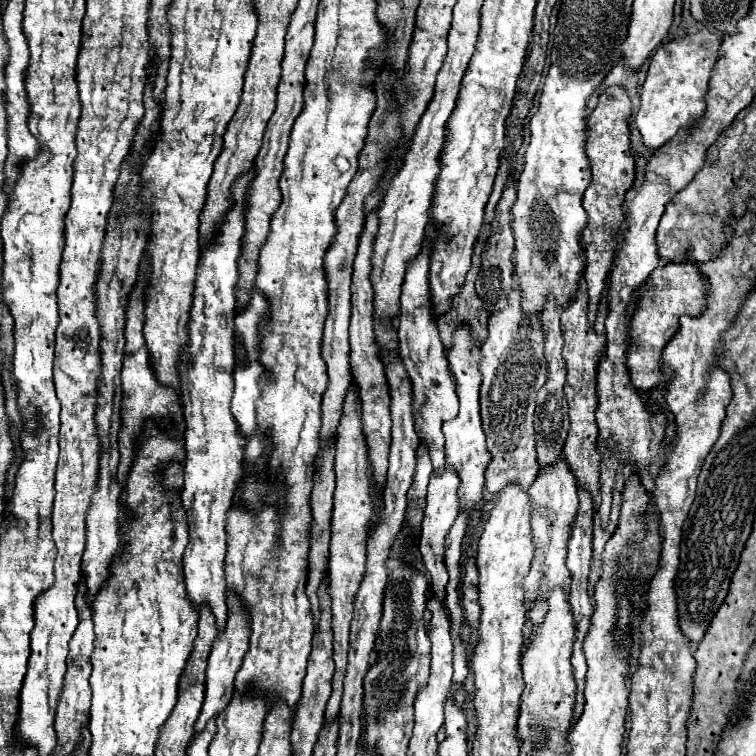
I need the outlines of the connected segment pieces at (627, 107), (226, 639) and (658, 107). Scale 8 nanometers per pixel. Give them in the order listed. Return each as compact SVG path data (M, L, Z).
M610 86L606 88L600 98L598 98L598 106L592 110L590 118L588 118L588 146L586 146L586 154L590 158L590 168L592 168L592 182L584 192L584 200L582 206L588 214L588 224L582 232L582 248L584 248L584 256L586 256L586 268L584 268L584 278L588 284L588 296L590 296L590 304L588 304L588 320L594 322L596 318L596 310L598 310L598 302L600 302L600 294L604 290L604 280L606 274L612 266L612 250L614 250L614 236L612 232L616 232L616 228L620 226L620 222L624 220L624 212L622 212L622 202L624 196L628 192L628 188L634 182L634 174L636 174L636 162L630 150L630 130L628 130L628 116L632 110L632 102L630 102L630 94L624 86Z
M234 592L226 594L226 602L228 602L228 622L226 622L224 632L218 634L218 638L214 640L214 646L212 646L212 652L210 652L210 658L208 658L208 668L206 668L206 698L204 698L204 706L202 706L200 718L194 724L196 734L200 734L206 728L206 724L212 718L216 718L230 704L232 694L234 694L232 680L236 678L236 672L240 670L240 664L242 664L242 658L244 658L244 652L248 650L248 632L246 632L248 614L244 612L244 604L242 604L242 600Z
M708 30L688 34L684 38L662 44L652 60L642 86L642 104L636 114L636 126L642 134L644 146L650 150L662 148L678 130L692 130L704 116L706 94L710 88L710 74L718 60L720 36Z

